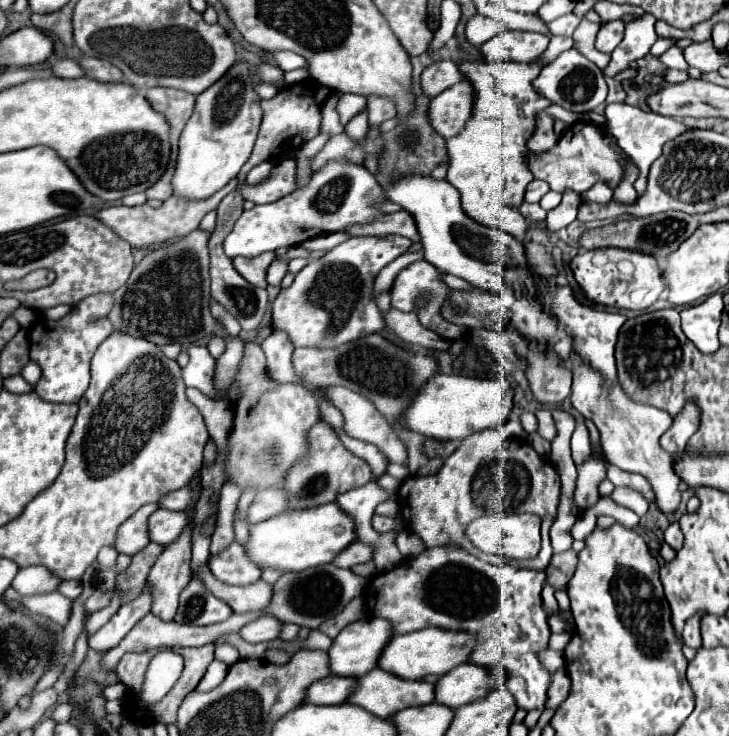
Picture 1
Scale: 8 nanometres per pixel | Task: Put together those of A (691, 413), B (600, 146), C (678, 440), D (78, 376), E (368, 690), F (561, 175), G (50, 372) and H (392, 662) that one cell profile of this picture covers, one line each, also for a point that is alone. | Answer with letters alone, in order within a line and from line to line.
A C
B F
D G
E
H

